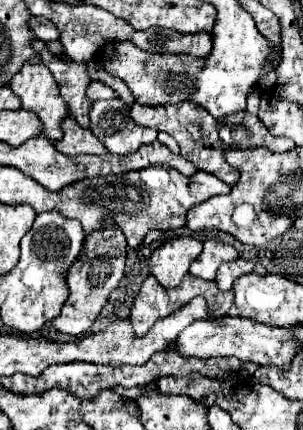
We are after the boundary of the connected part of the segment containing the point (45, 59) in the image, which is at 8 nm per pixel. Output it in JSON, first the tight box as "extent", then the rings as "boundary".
{"extent":[32,41,92,129],"boundary":[[[34,41],[32,47],[40,53],[42,63],[50,69],[50,73],[54,75],[58,87],[60,87],[60,95],[64,97],[64,101],[68,103],[74,119],[84,127],[90,129],[90,109],[92,109],[92,101],[88,101],[86,97],[86,87],[88,87],[88,71],[82,63],[70,65],[66,61],[60,61],[56,57],[50,55],[50,51],[46,49],[44,41]]]}

